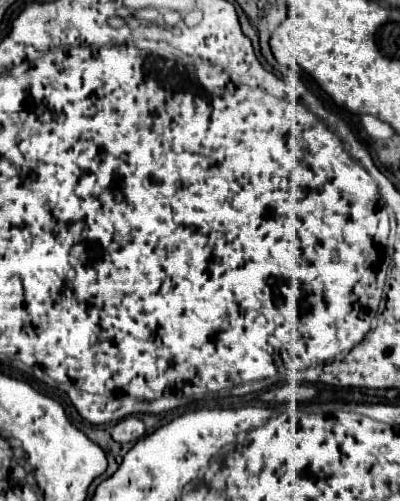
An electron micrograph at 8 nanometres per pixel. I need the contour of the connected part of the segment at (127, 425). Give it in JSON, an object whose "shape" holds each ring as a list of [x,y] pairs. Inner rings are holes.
{"shape":[[[125,417],[121,419],[117,425],[111,427],[111,437],[117,443],[129,443],[129,441],[137,441],[145,435],[145,425],[141,419],[137,417]]]}

